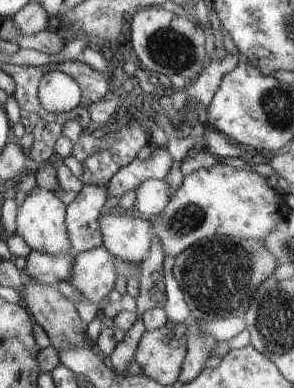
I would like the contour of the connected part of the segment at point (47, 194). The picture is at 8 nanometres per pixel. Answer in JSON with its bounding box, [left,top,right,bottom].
[16,186,71,256]

